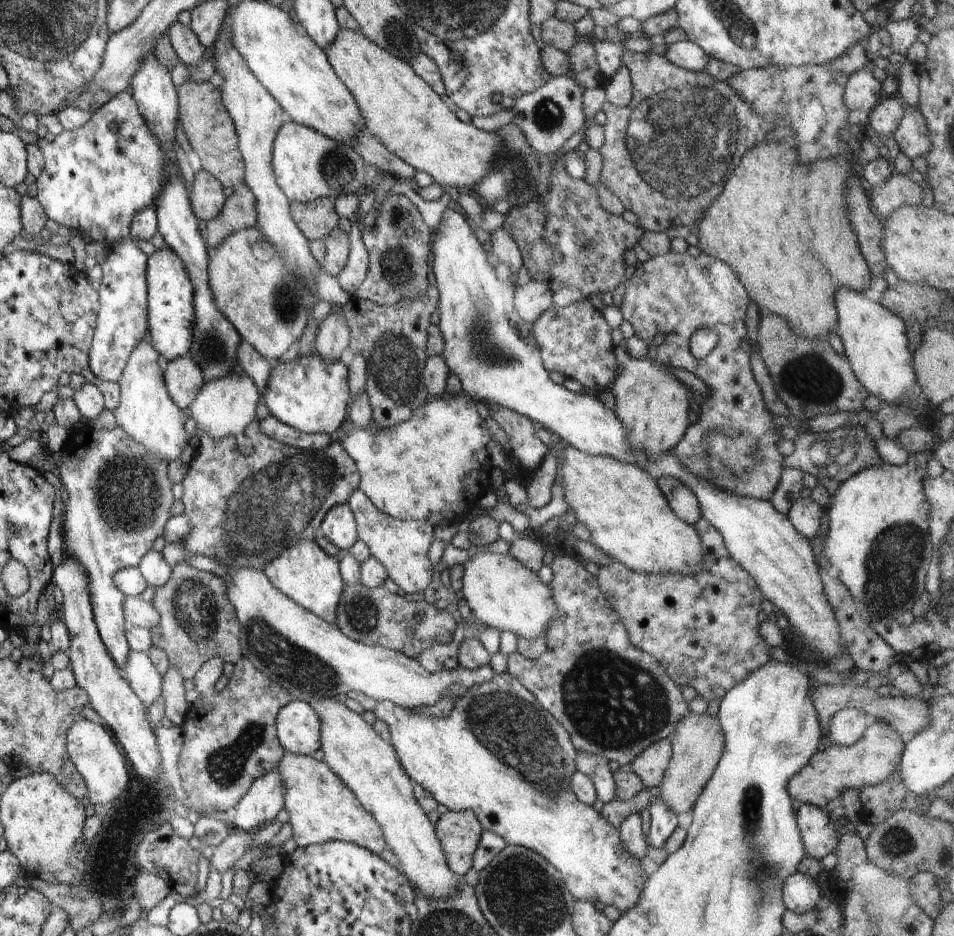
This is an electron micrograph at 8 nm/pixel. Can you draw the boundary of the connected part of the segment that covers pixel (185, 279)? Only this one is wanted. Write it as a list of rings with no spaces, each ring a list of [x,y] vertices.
[[[170,248],[156,250],[148,258],[148,324],[151,325],[152,344],[160,356],[168,360],[186,357],[192,346],[192,328],[194,328],[194,288],[190,276]]]

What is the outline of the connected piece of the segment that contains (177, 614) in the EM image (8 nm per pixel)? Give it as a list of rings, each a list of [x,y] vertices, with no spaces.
[[[182,561],[173,566],[170,580],[156,588],[151,603],[160,614],[158,626],[149,629],[152,647],[166,652],[170,666],[178,668],[184,679],[194,675],[204,662],[220,657],[224,663],[236,664],[243,657],[236,610],[228,598],[225,581]]]

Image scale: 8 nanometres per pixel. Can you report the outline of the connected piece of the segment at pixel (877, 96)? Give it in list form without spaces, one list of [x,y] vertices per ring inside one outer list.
[[[870,68],[848,78],[844,91],[844,106],[851,110],[868,110],[869,112],[884,98],[882,83],[871,73]]]

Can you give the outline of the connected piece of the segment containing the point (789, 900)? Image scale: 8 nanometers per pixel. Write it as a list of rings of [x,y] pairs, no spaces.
[[[800,872],[784,882],[782,894],[784,906],[798,914],[815,911],[823,901],[816,880]]]

